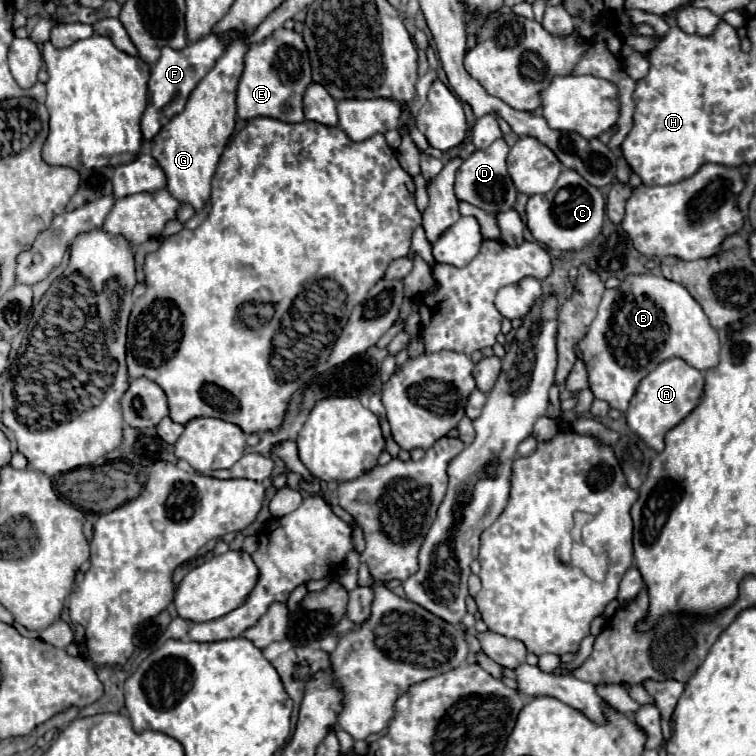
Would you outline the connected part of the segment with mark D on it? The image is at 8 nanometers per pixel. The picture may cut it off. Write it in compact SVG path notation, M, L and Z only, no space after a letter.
M501 138L501 140L495 140L485 150L475 150L467 160L463 160L457 170L457 176L455 176L457 198L465 200L485 212L501 212L501 210L513 208L517 190L513 186L513 180L507 174L507 164L505 164L507 154L509 154L509 146Z

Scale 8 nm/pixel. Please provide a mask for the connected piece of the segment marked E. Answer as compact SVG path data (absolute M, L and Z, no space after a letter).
M279 28L245 52L245 70L237 86L237 114L243 120L267 116L291 124L303 122L303 92L309 84L311 66L303 38L293 30Z

